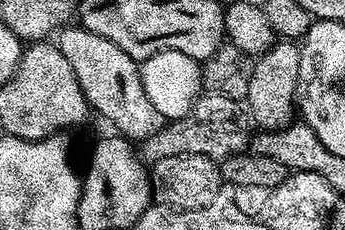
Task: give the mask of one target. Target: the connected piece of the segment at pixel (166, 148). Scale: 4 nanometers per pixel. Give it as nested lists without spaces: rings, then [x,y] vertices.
[[[212,93],[202,94],[183,118],[161,125],[158,131],[145,139],[140,146],[141,157],[150,164],[159,158],[170,158],[176,154],[202,154],[214,161],[222,162],[243,151],[250,140],[250,124],[243,105],[234,99],[223,98]]]

